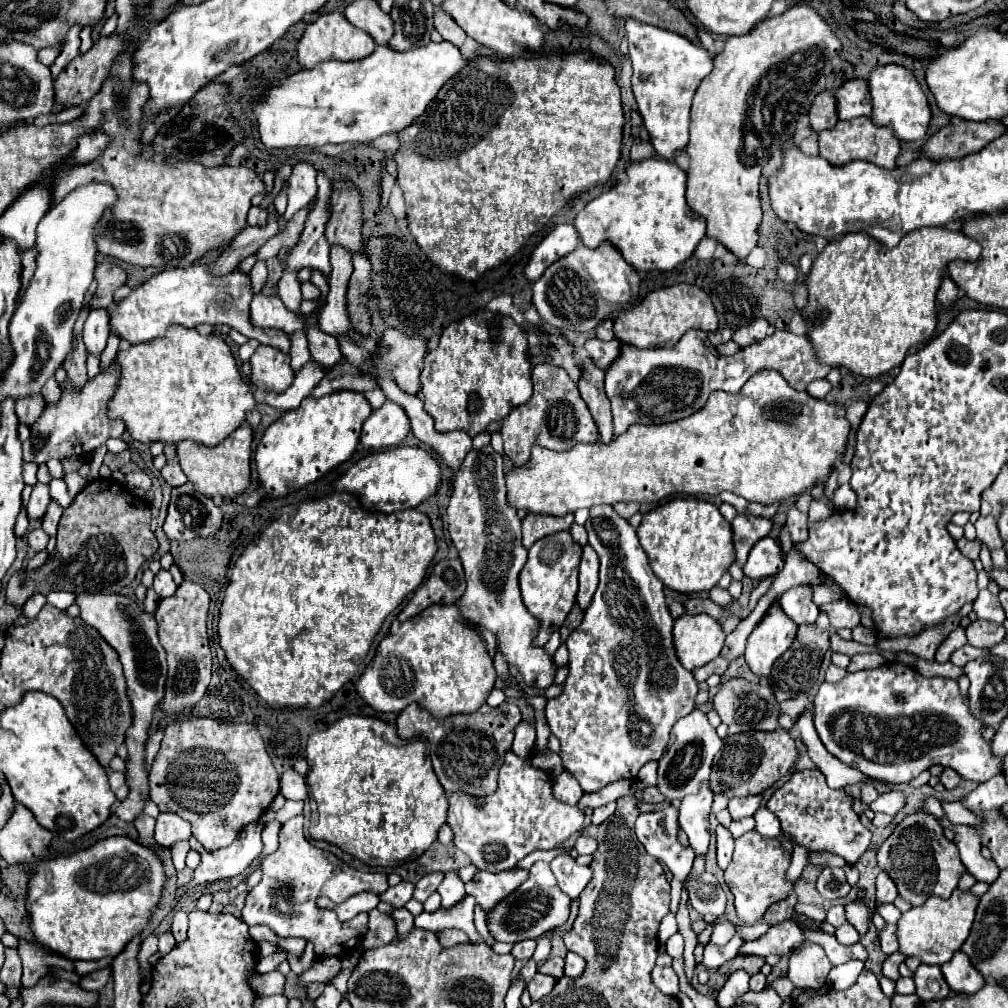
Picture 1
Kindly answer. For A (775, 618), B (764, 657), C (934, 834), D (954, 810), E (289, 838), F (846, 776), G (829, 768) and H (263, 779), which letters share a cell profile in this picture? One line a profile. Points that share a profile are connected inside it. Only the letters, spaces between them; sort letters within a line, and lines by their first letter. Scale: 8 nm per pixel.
A B
C
D
E
F G
H

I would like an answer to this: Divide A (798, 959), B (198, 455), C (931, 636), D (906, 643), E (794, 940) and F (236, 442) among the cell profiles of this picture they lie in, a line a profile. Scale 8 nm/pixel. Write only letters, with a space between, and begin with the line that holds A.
A
B F
C D
E

